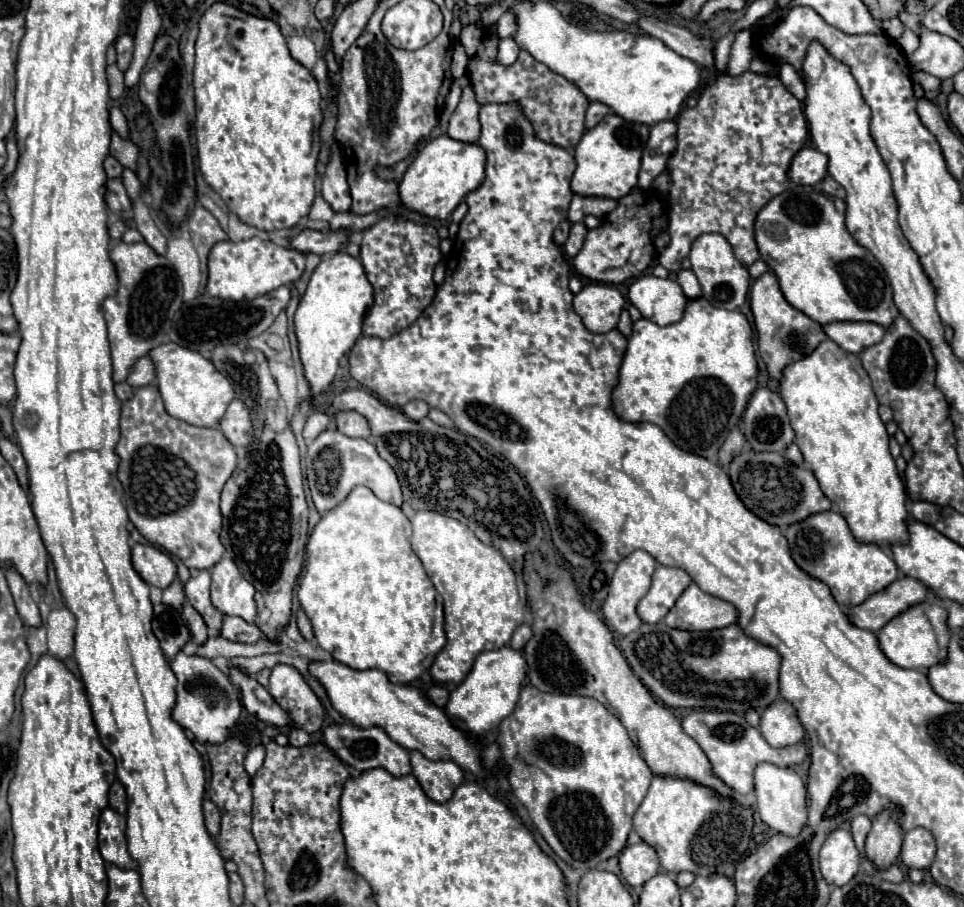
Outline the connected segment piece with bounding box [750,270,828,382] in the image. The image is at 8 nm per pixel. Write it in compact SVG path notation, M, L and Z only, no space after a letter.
M770 270L754 280L754 284L750 288L750 308L754 314L754 326L758 332L758 354L760 354L762 362L766 364L772 380L780 382L786 366L790 366L790 364L802 360L802 356L808 356L810 352L814 352L814 348L828 338L818 322L814 322L804 312L796 310L794 306L790 306L786 302L786 298L782 296L782 292L778 288L776 276Z

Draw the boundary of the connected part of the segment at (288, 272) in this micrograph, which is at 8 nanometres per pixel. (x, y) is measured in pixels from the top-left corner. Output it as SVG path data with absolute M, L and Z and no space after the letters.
M248 238L242 242L218 242L208 256L208 284L206 292L222 300L252 300L284 284L296 282L306 270L306 254L294 248L278 246L270 240Z

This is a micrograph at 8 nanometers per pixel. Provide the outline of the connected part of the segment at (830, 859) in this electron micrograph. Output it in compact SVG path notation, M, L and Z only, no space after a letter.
M834 830L820 850L820 872L830 886L848 884L860 868L860 852L848 830Z

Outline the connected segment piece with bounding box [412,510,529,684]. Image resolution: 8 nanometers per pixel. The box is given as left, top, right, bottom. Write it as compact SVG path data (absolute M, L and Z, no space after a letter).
M430 510L416 512L412 518L412 550L444 598L444 630L448 642L434 658L428 674L440 684L460 684L468 676L476 656L484 650L506 646L516 626L522 624L522 614L529 613L520 609L516 574L494 546L480 542L462 522Z

